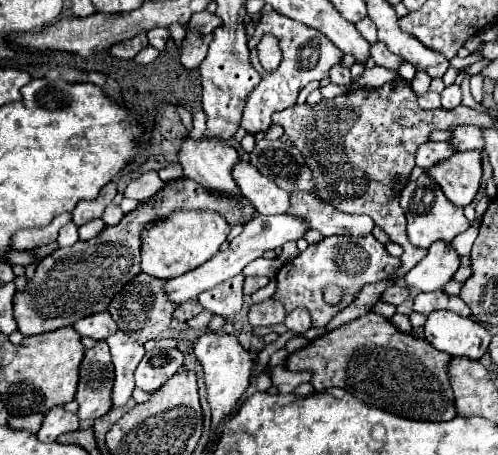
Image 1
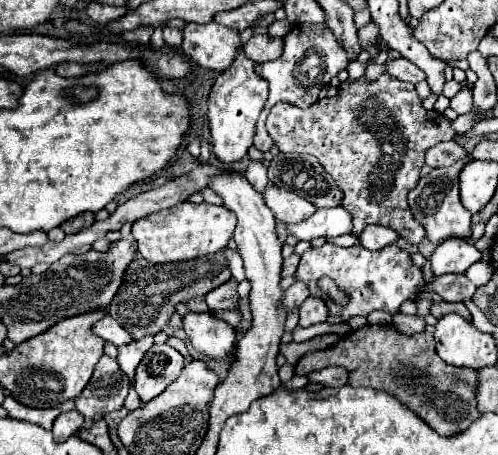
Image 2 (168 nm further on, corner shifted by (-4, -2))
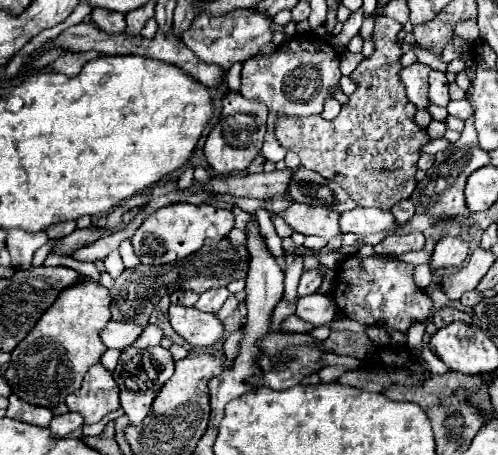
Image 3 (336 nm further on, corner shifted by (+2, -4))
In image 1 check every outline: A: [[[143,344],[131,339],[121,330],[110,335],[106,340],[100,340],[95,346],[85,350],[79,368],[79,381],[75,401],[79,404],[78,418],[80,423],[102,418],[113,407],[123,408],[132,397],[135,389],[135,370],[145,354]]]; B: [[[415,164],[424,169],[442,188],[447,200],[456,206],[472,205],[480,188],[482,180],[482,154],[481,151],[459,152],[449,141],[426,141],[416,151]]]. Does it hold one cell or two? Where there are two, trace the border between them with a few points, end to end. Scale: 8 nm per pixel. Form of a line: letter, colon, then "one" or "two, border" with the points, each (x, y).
A: two, border (106, 340), (114, 369), (110, 393), (110, 402), (113, 406)
B: two, border (457, 152), (441, 162), (426, 171)

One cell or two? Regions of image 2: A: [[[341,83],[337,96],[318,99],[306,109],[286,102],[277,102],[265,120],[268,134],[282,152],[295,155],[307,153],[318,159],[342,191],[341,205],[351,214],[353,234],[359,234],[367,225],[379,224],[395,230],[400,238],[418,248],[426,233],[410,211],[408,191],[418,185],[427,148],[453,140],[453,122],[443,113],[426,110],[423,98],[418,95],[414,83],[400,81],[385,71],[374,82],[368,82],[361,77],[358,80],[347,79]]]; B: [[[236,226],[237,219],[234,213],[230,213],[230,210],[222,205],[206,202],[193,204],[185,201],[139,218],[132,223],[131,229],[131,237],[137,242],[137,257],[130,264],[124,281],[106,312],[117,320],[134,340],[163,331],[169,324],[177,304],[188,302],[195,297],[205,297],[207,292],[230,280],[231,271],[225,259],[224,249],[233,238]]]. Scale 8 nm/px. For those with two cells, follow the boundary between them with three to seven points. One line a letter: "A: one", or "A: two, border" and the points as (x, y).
A: one
B: two, border (223, 251), (208, 253), (185, 261), (169, 263), (152, 263), (138, 254)

